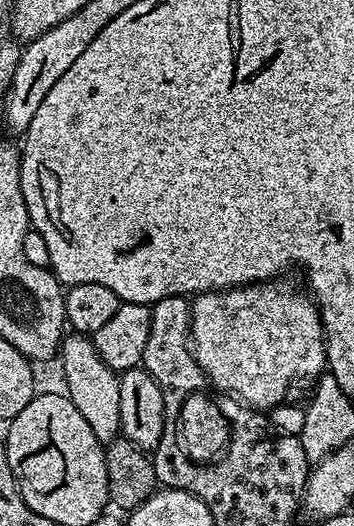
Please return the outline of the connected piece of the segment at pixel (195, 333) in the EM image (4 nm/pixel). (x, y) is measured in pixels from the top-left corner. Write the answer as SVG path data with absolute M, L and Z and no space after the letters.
M283 280L201 293L190 302L193 352L206 380L256 411L281 404L294 377L318 378L327 365L319 306L302 288Z

